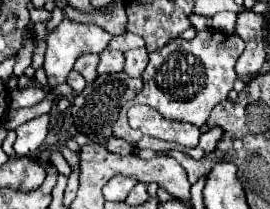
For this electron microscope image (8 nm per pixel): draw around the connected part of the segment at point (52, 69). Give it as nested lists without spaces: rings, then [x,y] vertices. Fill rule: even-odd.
[[[64,18],[46,40],[44,70],[50,86],[64,84],[78,56],[86,52],[100,54],[110,42],[110,34],[94,24],[76,24]]]

